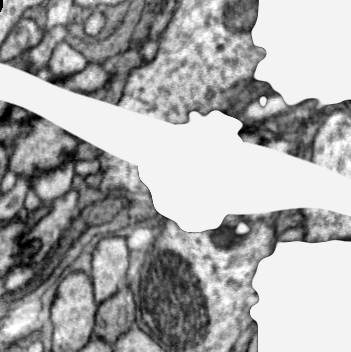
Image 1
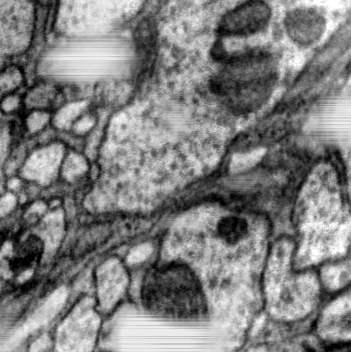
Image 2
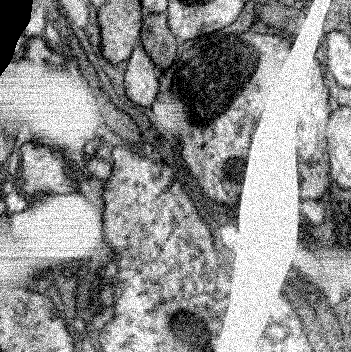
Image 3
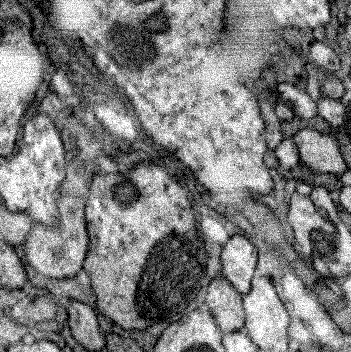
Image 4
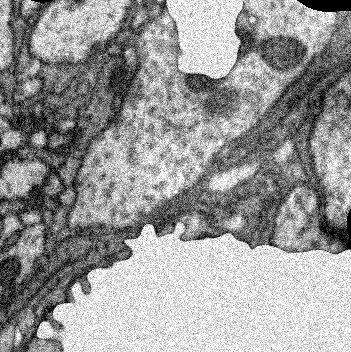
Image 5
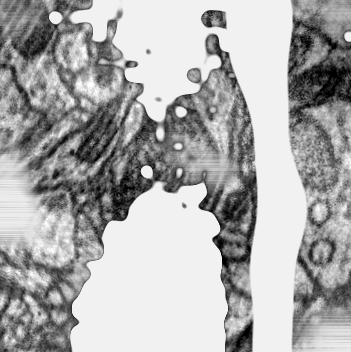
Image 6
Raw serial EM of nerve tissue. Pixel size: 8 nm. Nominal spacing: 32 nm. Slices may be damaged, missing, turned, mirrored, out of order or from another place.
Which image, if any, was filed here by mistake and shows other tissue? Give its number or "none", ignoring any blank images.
6

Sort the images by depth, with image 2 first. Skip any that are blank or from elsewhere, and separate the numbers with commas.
2, 4, 5, 3, 1

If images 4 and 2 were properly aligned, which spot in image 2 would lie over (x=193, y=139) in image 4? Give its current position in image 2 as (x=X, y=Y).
(x=171, y=164)

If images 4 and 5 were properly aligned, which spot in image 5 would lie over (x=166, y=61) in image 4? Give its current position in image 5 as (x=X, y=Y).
(x=186, y=113)

